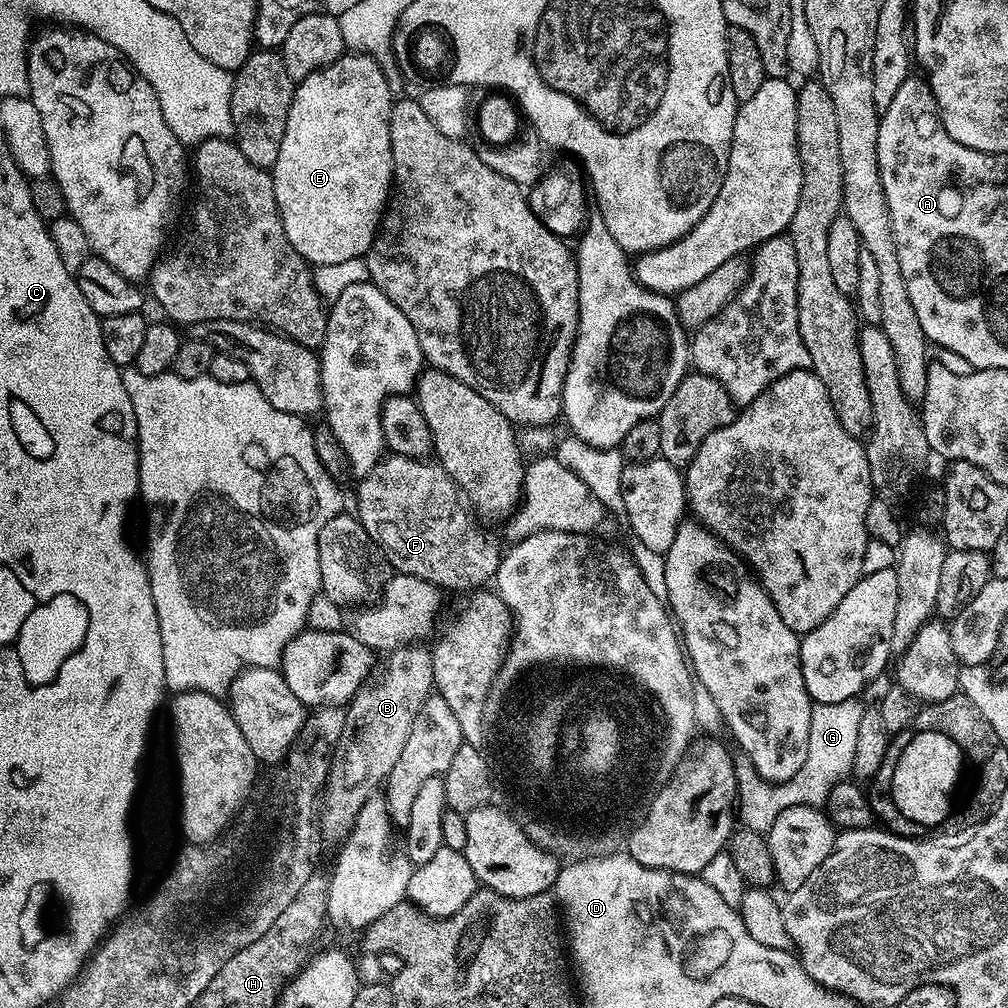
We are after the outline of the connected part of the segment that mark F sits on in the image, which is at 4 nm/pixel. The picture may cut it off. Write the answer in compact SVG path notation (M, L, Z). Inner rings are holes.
M388 454L357 484L354 515L399 575L422 578L441 589L467 590L479 589L495 577L502 547L480 528L481 521L466 507L460 489L439 463Z

